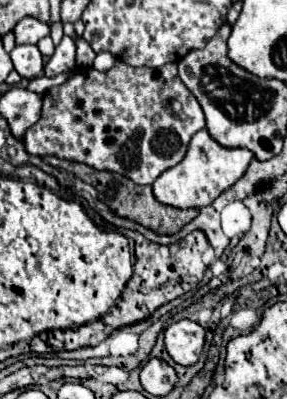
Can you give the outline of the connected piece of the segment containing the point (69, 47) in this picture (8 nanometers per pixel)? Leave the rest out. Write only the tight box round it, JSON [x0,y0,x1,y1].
[43,36,75,76]

